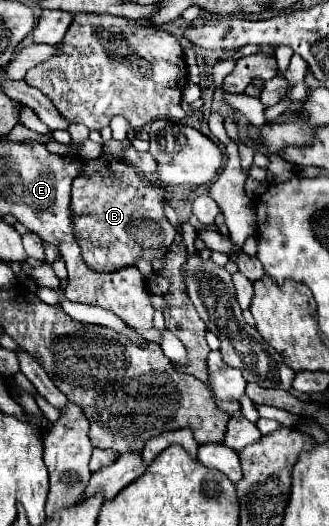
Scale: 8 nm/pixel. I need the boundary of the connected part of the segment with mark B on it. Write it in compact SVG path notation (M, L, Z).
M102 152L100 158L110 164L92 176L74 178L70 194L72 228L82 248L84 264L96 272L114 272L134 264L138 258L162 258L176 236L176 228L164 214L164 204L170 198L168 192L114 154Z

